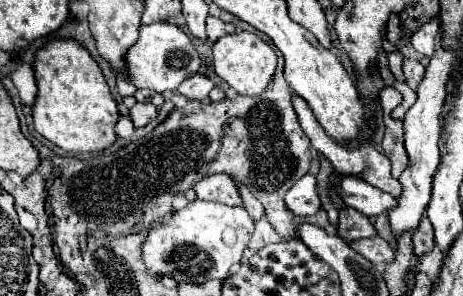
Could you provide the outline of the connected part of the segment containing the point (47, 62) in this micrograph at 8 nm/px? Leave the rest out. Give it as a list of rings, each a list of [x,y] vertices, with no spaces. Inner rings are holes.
[[[51,39],[35,53],[33,71],[39,89],[33,103],[33,125],[37,133],[73,153],[101,151],[117,139],[113,131],[119,119],[117,103],[97,61],[79,41]]]

